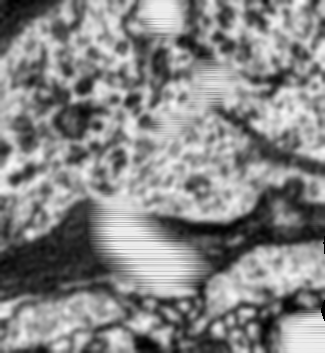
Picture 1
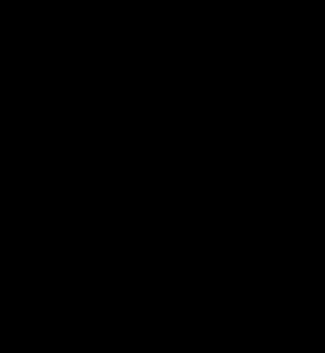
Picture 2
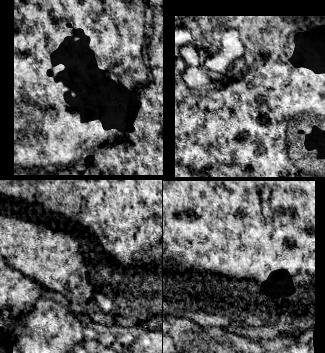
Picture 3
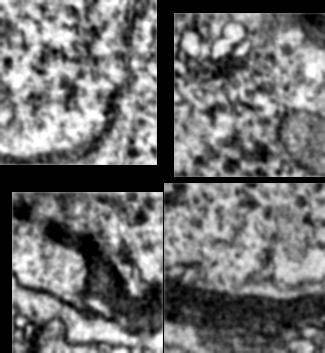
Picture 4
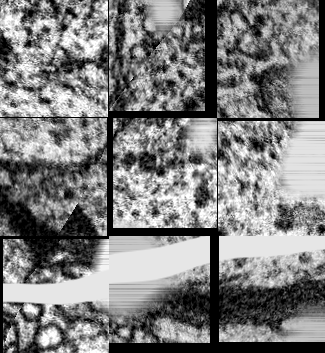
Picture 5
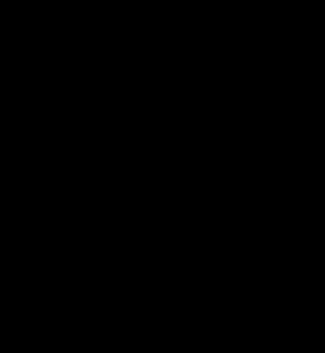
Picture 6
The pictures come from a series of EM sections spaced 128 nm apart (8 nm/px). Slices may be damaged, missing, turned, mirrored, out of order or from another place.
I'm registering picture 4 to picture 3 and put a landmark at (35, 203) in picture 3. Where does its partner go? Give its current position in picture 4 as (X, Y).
(47, 215)

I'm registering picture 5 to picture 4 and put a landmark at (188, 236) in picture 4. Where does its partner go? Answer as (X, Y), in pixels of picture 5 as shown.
(206, 194)

